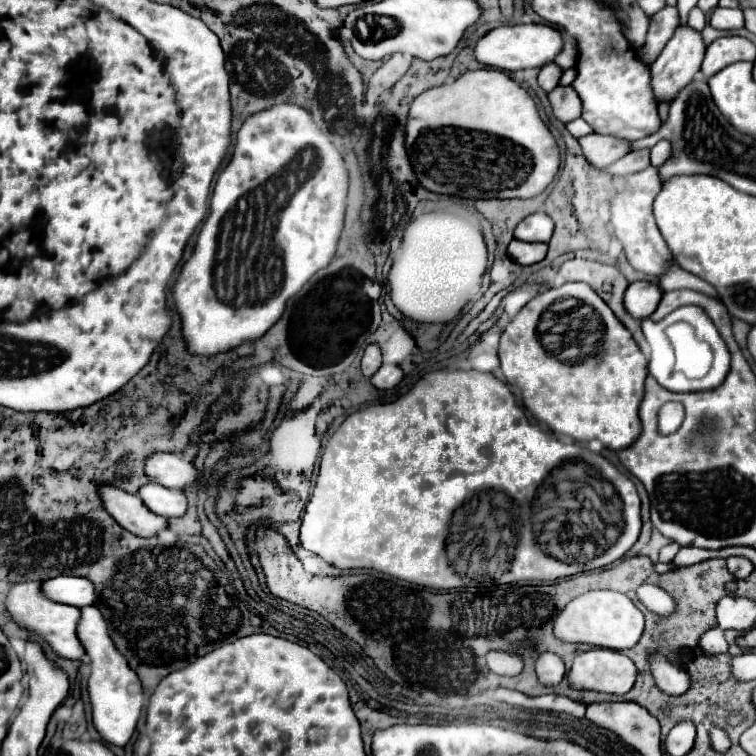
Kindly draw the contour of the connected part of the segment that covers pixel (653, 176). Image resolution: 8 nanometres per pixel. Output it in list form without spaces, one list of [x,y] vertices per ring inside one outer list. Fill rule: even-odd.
[[[647,167],[639,173],[633,173],[627,177],[627,183],[629,187],[611,199],[611,225],[615,237],[623,243],[623,251],[627,255],[627,261],[633,265],[633,269],[659,277],[665,271],[665,265],[673,261],[673,257],[667,249],[663,235],[657,229],[657,223],[653,219],[653,209],[651,209],[661,189],[661,183],[657,181],[657,169]]]

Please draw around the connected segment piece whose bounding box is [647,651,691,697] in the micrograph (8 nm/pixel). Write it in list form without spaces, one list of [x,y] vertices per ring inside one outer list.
[[[655,651],[647,657],[647,661],[649,661],[649,673],[653,675],[655,685],[663,693],[679,697],[689,689],[689,683],[691,683],[689,673],[685,669],[681,669],[679,665],[671,663],[665,655]]]

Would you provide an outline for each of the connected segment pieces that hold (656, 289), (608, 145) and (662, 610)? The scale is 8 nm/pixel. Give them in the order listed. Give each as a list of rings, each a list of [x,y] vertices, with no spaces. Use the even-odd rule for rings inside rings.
[[[635,281],[625,291],[625,309],[637,319],[645,319],[657,309],[661,297],[663,297],[663,291],[657,283]]]
[[[597,133],[579,137],[579,147],[583,157],[597,169],[605,169],[629,151],[627,141],[621,141],[617,137],[601,137]]]
[[[641,585],[641,589],[637,589],[637,595],[641,599],[641,603],[657,613],[657,615],[665,615],[673,611],[673,599],[661,589],[661,587],[655,587],[655,585]]]

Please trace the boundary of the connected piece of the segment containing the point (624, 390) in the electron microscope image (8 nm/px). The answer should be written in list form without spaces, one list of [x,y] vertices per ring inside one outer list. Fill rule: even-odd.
[[[565,283],[531,299],[505,327],[499,345],[501,371],[507,383],[515,383],[523,391],[525,407],[549,429],[573,437],[575,441],[599,439],[605,449],[619,451],[631,447],[641,435],[639,405],[649,375],[647,357],[637,347],[625,325],[613,315],[607,303],[585,283]],[[565,353],[585,353],[579,361]]]

